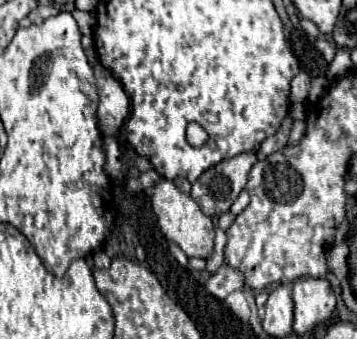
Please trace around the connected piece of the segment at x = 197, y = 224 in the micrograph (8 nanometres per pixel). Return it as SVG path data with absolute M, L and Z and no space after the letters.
M161 178L153 186L151 206L153 206L153 212L157 214L159 228L161 228L163 236L167 240L175 242L187 256L207 258L211 254L211 250L213 250L213 222L209 216L205 216L201 212L201 208L189 194L183 194L171 180Z

